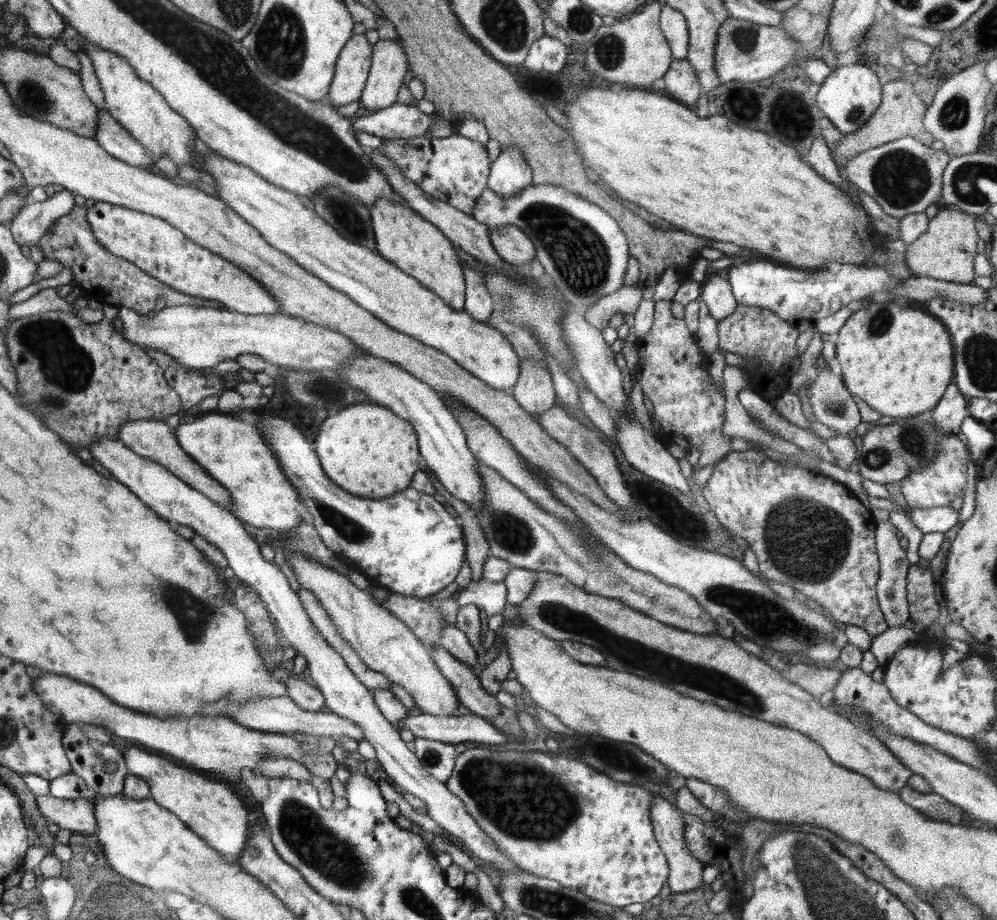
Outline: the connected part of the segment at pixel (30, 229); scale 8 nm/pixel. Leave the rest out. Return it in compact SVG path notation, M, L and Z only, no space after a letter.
M64 189L42 202L31 200L20 209L8 227L18 245L26 244L29 248L38 246L38 239L49 230L53 222L66 216L75 205L74 195Z

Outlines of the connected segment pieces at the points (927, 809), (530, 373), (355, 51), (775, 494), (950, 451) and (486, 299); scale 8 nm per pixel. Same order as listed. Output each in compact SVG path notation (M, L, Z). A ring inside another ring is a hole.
M908 785L902 787L898 793L912 808L916 808L935 821L944 821L953 825L962 820L963 810L939 794L921 793Z
M538 360L520 361L520 375L510 392L518 405L534 419L556 405L550 374Z
M353 35L342 47L327 96L332 104L344 106L360 101L371 67L373 46L364 35Z
M751 450L730 452L726 458L723 458L714 466L711 477L705 485L701 486L701 490L704 500L714 512L714 516L718 518L718 521L724 524L730 532L734 532L736 538L742 538L756 554L762 576L774 580L774 582L792 586L794 590L800 590L800 592L796 592L799 597L815 600L828 611L834 621L864 628L870 636L878 636L889 627L880 610L876 592L876 581L880 576L880 562L874 540L874 530L876 530L877 522L871 512L842 483L814 471L802 468L786 468L784 465L769 459L763 452Z
M942 436L939 438L938 453L926 467L912 469L905 479L900 481L902 494L910 509L928 509L949 506L966 488L966 474L968 458L970 454L967 446L959 440L958 436Z
M464 268L465 276L465 307L464 312L467 312L474 320L482 323L487 323L490 314L497 307L494 306L488 288L482 280L482 276L476 270Z

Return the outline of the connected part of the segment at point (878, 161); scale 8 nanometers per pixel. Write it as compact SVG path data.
M905 136L853 156L845 166L845 179L874 198L884 212L900 219L908 213L922 213L930 204L941 201L943 173L950 158L944 150L934 150L912 136Z

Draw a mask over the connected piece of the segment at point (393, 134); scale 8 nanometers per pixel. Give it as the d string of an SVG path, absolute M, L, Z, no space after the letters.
M396 102L368 116L356 116L353 128L386 139L410 138L426 134L437 120L440 120L438 112L428 115L416 106Z

